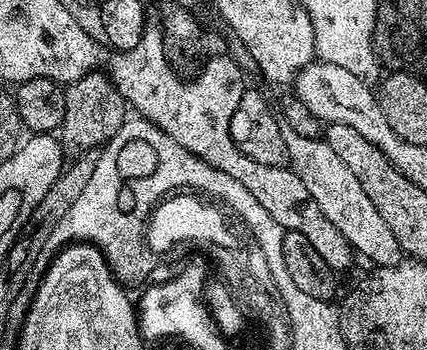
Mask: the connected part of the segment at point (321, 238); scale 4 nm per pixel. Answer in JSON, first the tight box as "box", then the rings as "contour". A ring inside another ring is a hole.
{"box":[109,26,356,273],"contour":[[[147,26],[144,37],[140,37],[140,45],[131,51],[114,51],[114,60],[110,63],[109,78],[131,108],[134,107],[141,118],[154,123],[176,145],[184,145],[188,153],[200,157],[212,169],[220,169],[220,173],[228,173],[228,177],[236,177],[274,220],[286,231],[304,233],[312,245],[316,245],[316,253],[328,261],[335,273],[342,273],[356,259],[356,252],[350,242],[324,217],[324,209],[312,201],[312,193],[304,186],[304,181],[296,177],[289,166],[273,167],[260,165],[260,161],[252,161],[232,141],[230,118],[236,113],[236,105],[240,105],[240,97],[248,89],[247,72],[229,54],[214,55],[202,67],[202,72],[195,79],[185,83],[177,75],[175,64],[166,56],[166,41],[157,26]]]}

